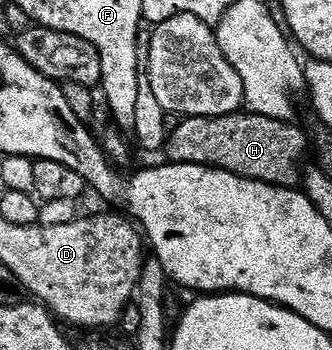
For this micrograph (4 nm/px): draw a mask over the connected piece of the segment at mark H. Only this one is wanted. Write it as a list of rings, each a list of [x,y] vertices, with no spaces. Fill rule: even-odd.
[[[249,112],[225,114],[215,118],[182,118],[179,126],[169,131],[164,154],[171,163],[191,162],[197,166],[213,166],[215,170],[227,170],[239,174],[242,178],[267,182],[273,186],[294,188],[303,181],[304,167],[308,162],[308,134],[293,121],[281,122],[268,116],[260,116]]]

